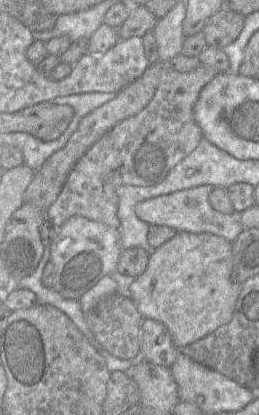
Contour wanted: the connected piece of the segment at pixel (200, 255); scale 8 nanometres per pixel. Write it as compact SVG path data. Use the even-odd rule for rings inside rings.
M177 232L150 255L146 270L130 285L131 299L143 318L163 323L175 347L181 349L231 321L242 290L242 283L232 280L232 264L232 243L225 238L208 232Z

